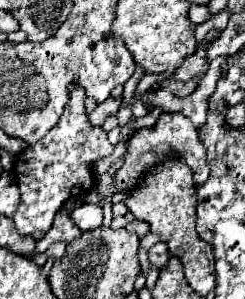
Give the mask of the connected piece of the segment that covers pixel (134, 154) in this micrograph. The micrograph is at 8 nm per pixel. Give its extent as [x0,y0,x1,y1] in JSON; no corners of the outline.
[112,112,210,194]

